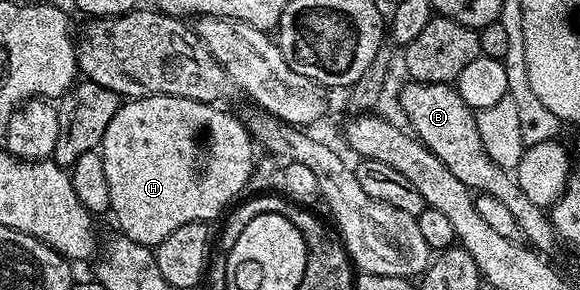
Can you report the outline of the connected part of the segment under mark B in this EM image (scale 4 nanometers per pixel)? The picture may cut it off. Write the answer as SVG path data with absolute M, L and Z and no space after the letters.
M410 80L405 84L399 92L399 104L417 139L451 170L451 174L459 179L459 182L463 182L472 191L482 192L502 201L503 206L515 216L515 222L518 223L526 243L534 251L544 256L552 256L551 254L557 250L557 244L559 245L559 237L550 215L531 202L506 169L492 162L479 135L476 113L459 97L456 87L450 84L427 84Z

